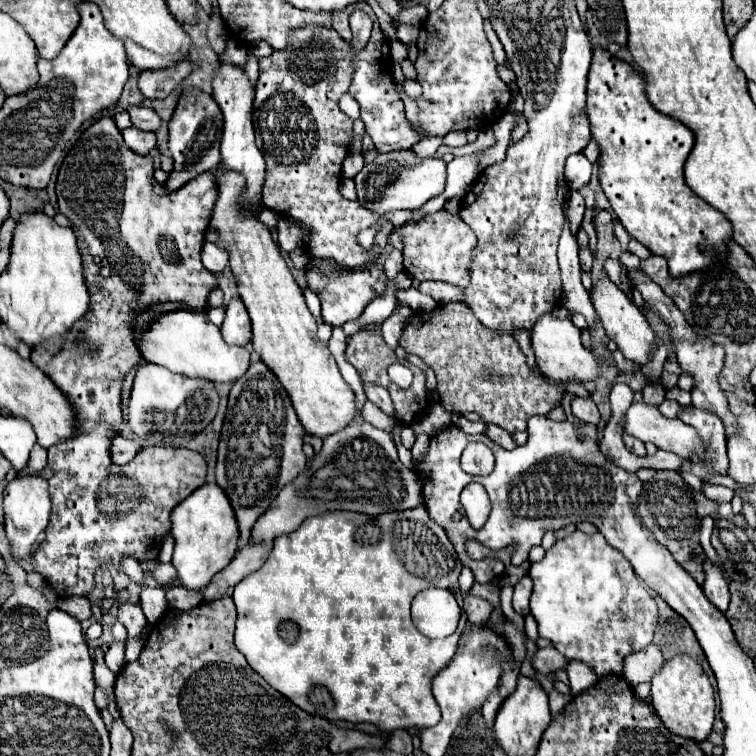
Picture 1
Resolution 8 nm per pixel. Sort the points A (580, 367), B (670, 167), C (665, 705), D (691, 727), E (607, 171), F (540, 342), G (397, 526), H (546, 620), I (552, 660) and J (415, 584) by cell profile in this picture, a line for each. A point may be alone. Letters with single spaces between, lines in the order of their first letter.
A F
B E
C D
G J
H
I

